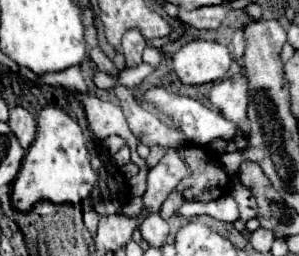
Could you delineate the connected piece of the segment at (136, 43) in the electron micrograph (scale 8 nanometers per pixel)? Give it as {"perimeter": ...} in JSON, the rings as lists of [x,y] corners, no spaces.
{"perimeter":[[[129,30],[123,36],[123,54],[125,54],[125,68],[135,68],[141,64],[141,54],[145,48],[145,38],[137,30]]]}

